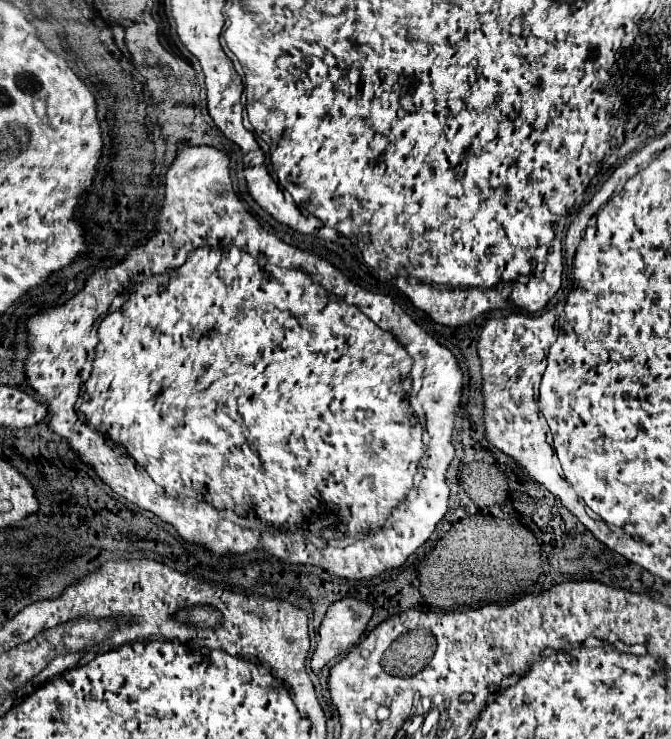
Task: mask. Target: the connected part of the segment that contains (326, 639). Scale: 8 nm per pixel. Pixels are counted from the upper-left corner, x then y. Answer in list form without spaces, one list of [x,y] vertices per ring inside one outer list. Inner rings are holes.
[[[352,596],[338,600],[328,608],[318,630],[320,640],[316,644],[310,664],[316,676],[330,660],[334,660],[338,654],[342,654],[360,640],[372,614],[374,606],[370,602]]]

